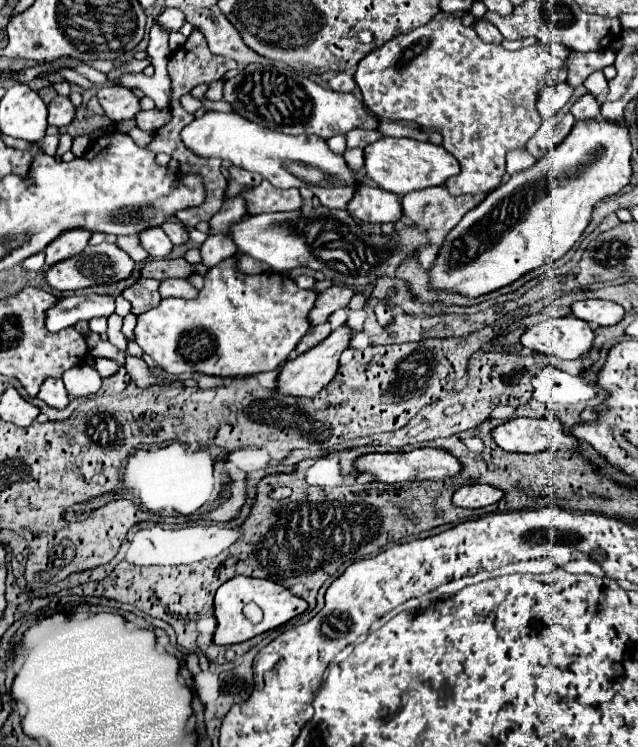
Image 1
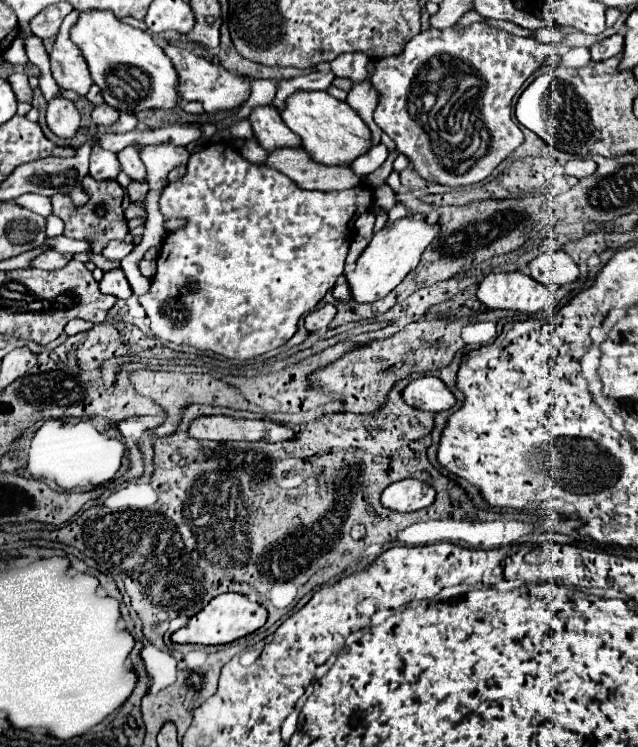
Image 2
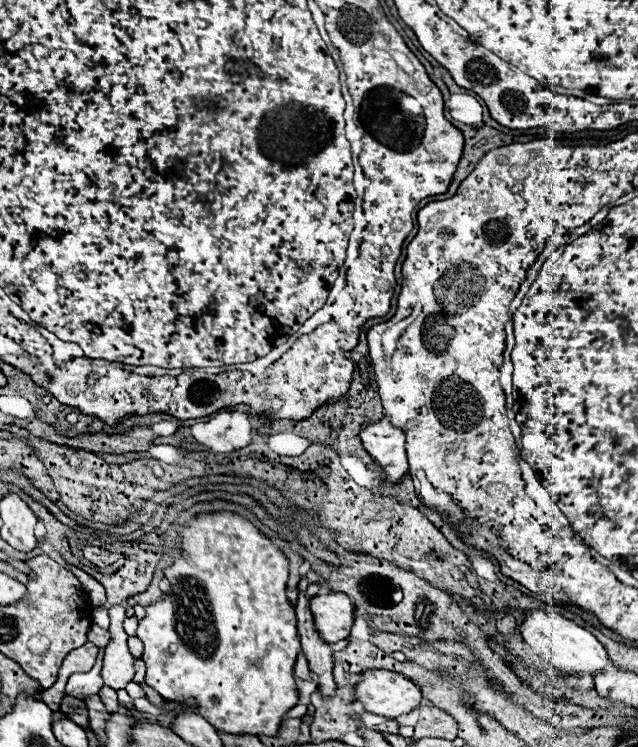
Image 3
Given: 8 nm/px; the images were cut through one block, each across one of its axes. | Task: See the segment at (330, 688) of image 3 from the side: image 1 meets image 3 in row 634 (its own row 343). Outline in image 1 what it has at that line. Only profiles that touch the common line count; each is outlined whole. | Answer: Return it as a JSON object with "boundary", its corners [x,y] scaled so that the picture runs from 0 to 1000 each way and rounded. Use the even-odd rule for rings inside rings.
{"boundary":[[[514,431],[498,434],[498,436],[486,436],[483,447],[480,447],[480,450],[470,455],[470,461],[464,463],[464,471],[467,471],[467,474],[483,471],[483,469],[486,469],[486,466],[492,466],[495,461],[502,461],[508,452],[514,452],[514,450],[517,450],[517,444],[520,444],[520,439],[517,439],[517,434],[514,434]]]}

